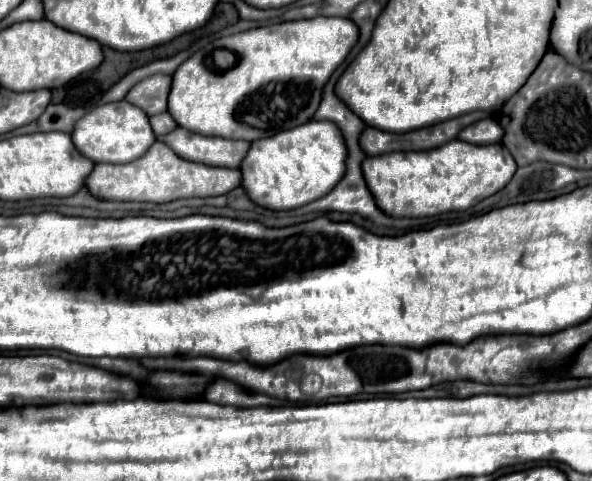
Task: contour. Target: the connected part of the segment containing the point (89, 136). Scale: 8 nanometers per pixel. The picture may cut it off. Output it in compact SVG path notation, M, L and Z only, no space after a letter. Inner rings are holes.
M127 100L93 108L87 116L83 116L75 124L71 138L83 156L91 158L93 162L113 162L113 164L127 164L131 160L137 160L157 140L149 124L149 116Z

